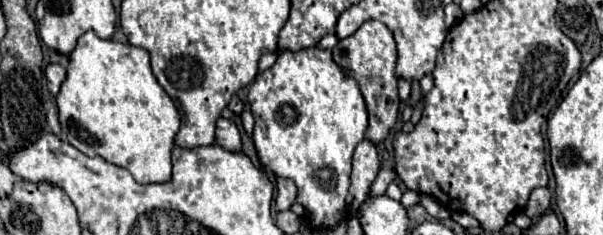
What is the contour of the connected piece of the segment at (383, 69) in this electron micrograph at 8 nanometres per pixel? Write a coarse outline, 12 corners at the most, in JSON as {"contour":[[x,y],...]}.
{"contour":[[380,21],[338,41],[332,59],[368,107],[366,139],[384,141],[400,97],[396,43]]}

